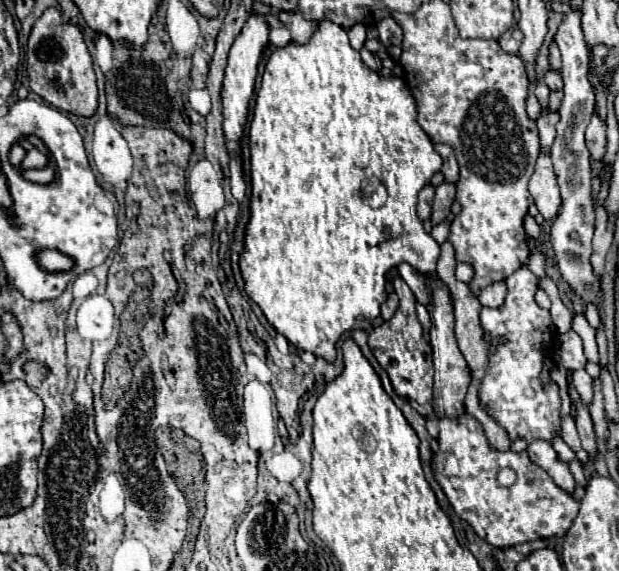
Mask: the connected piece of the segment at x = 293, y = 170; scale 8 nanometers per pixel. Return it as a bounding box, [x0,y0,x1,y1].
[240,20,470,418]

